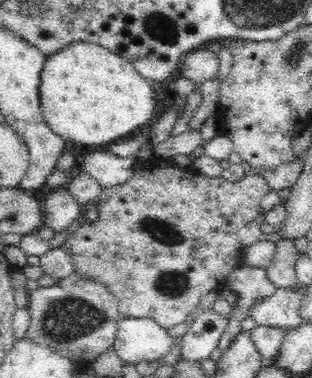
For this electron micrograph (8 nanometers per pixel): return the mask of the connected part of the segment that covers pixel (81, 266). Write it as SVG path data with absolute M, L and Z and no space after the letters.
M151 155L134 167L125 183L102 189L97 199L97 221L93 225L86 222L63 246L73 254L75 272L103 282L119 298L122 316L151 317L171 329L188 319L204 295L226 289L229 273L244 263L236 231L258 216L261 199L269 190L261 176L246 173L239 181L230 182Z

